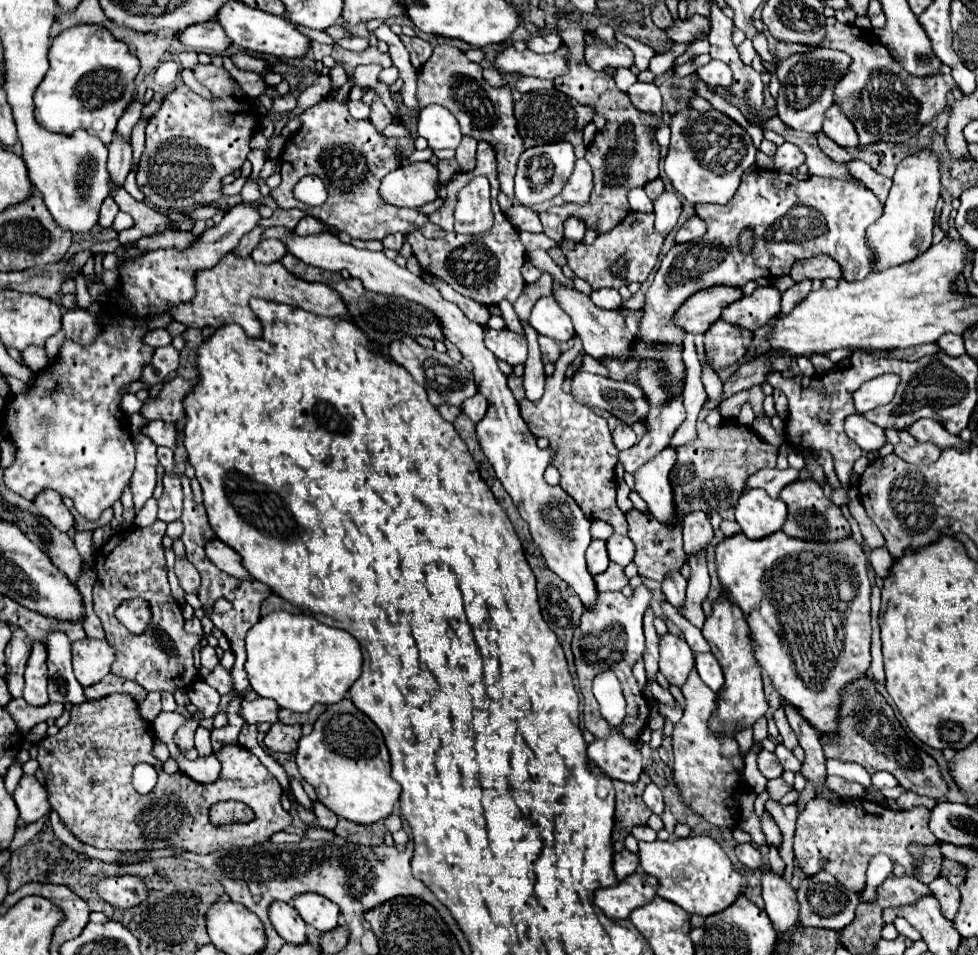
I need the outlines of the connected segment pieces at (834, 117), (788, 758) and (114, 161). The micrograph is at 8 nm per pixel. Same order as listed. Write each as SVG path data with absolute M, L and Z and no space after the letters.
M838 104L828 108L828 118L826 118L822 130L828 134L828 138L832 138L836 144L840 144L844 148L856 148L858 146L856 128Z
M778 744L778 746L776 746L776 752L774 752L774 754L778 756L778 760L780 760L780 764L784 766L784 770L798 772L798 770L802 768L802 764L796 760L796 756L794 756L792 752L788 752L782 744Z
M114 134L108 144L108 170L116 184L124 184L126 174L132 170L132 142L120 134Z

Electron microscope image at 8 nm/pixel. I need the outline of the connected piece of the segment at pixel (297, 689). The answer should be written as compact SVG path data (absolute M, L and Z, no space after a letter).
M288 612L262 616L246 634L246 654L244 670L252 690L294 712L308 712L318 702L340 702L360 676L362 666L360 644L352 634L326 626L312 616Z

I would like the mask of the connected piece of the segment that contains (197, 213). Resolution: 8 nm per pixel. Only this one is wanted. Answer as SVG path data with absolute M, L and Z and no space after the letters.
M208 205L208 206L201 206L200 208L197 208L196 210L193 210L191 212L185 212L185 214L191 216L193 219L198 221L198 220L211 219L218 212L226 213L227 211L228 210L222 210L213 205Z

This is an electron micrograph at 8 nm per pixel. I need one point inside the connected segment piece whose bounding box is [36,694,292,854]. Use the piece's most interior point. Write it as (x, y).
(87, 766)

